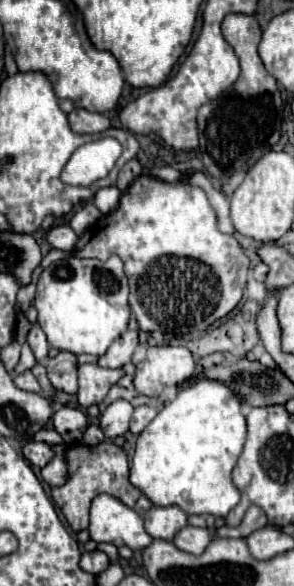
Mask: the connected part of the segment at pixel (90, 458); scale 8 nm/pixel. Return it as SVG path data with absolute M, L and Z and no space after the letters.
M107 439L99 447L93 447L93 449L73 445L71 449L67 449L67 463L69 463L69 471L71 471L69 481L63 487L55 487L51 491L51 495L53 495L53 501L57 503L57 507L61 509L61 513L65 515L67 523L71 525L71 529L75 533L89 527L89 507L91 507L93 499L101 493L113 495L115 499L119 499L127 507L133 507L137 503L141 491L129 483L127 455L113 441Z

